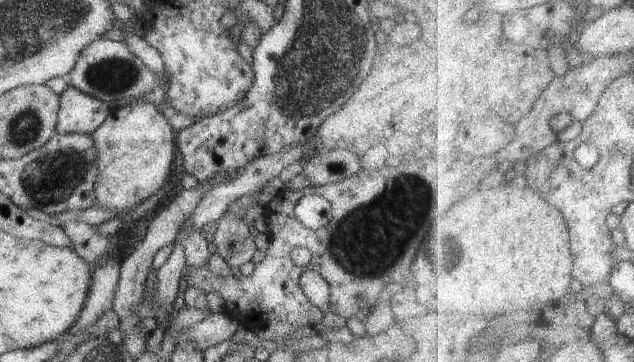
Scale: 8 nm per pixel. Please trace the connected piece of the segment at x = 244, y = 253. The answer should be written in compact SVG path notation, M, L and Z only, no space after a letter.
M228 212L219 218L213 236L218 256L230 268L240 268L250 262L256 252L247 222Z

